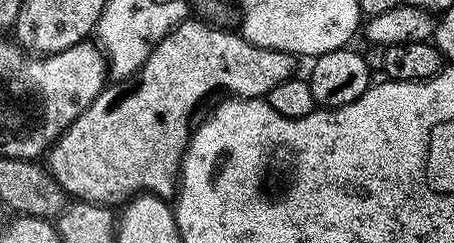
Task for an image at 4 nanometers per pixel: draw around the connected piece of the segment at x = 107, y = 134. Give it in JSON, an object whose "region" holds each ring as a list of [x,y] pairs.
{"region":[[[196,19],[185,20],[181,25],[171,30],[169,34],[155,46],[154,50],[151,51],[146,62],[143,63],[141,69],[135,74],[137,86],[135,86],[133,90],[125,89],[117,97],[117,93],[112,87],[102,89],[100,95],[81,112],[79,119],[75,119],[75,123],[71,123],[65,128],[63,135],[54,141],[53,148],[50,149],[47,154],[47,168],[49,172],[53,174],[53,178],[65,188],[65,192],[70,198],[79,201],[92,201],[95,205],[121,207],[130,199],[141,194],[164,197],[166,199],[176,198],[181,180],[181,163],[185,160],[185,151],[189,147],[189,139],[191,136],[191,124],[189,125],[189,120],[192,119],[193,112],[200,107],[201,101],[207,100],[212,93],[225,93],[221,95],[232,95],[234,98],[268,98],[271,87],[279,87],[279,83],[283,83],[288,77],[294,76],[294,74],[298,72],[297,64],[299,64],[299,61],[294,54],[284,53],[278,49],[264,49],[258,45],[252,45],[246,37],[241,36],[240,32],[230,31],[228,29],[214,29],[213,26],[206,25],[204,21],[198,21]]]}

